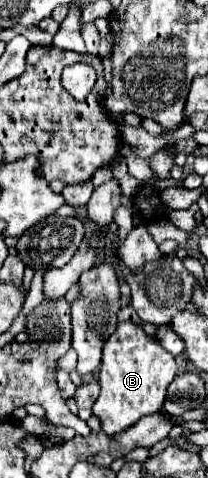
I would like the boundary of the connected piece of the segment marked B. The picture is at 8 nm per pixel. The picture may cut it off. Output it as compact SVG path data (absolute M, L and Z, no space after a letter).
M117 322L115 332L109 336L109 340L103 346L103 360L99 366L99 384L101 384L101 394L93 404L93 414L101 418L105 434L113 436L117 432L123 432L131 424L135 424L141 416L155 414L163 408L165 392L167 386L173 382L177 374L177 362L171 352L167 352L155 338L147 336L139 326L133 322Z

